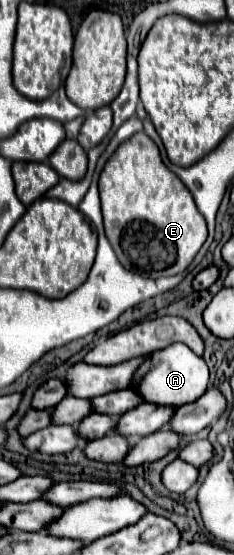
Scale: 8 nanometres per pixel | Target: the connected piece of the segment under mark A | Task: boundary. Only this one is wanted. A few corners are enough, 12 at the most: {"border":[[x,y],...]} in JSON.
{"border":[[175,342],[147,354],[129,388],[179,408],[203,396],[205,360]]}

